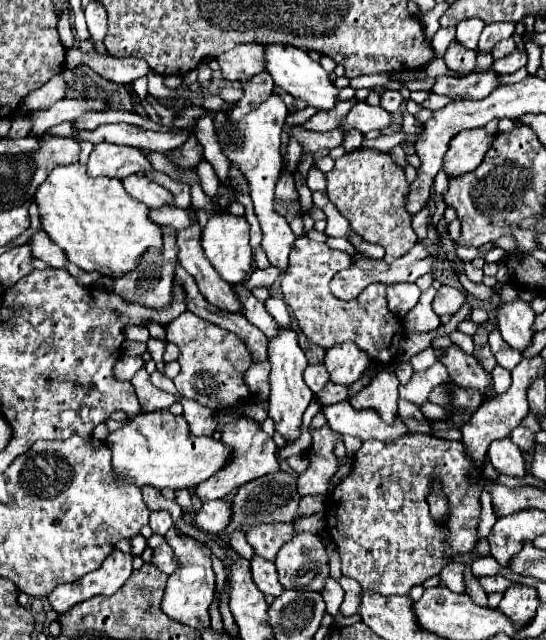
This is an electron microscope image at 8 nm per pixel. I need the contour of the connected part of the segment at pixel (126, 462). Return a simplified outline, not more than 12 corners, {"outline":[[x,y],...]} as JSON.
{"outline":[[142,412],[112,432],[122,482],[194,488],[232,450],[184,416]]}

